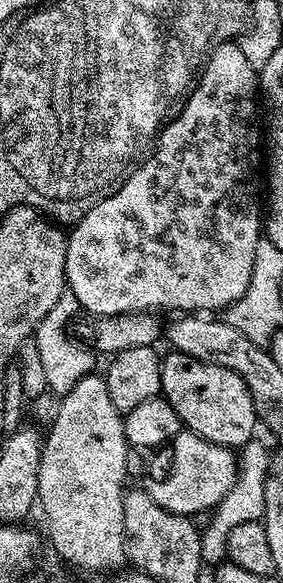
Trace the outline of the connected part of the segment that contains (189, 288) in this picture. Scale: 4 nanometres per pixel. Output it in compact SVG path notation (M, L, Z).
M225 43L217 45L207 61L204 62L202 72L199 74L198 80L193 88L192 94L189 95L187 101L180 106L179 113L172 118L167 124L161 128L158 136L154 141L154 148L145 156L144 160L139 162L132 173L126 179L123 187L118 187L118 191L111 193L106 199L102 199L94 207L90 207L90 211L86 211L86 215L80 221L75 222L71 226L70 232L67 234L68 246L66 247L66 271L64 272L64 280L66 282L67 292L78 304L81 305L85 314L92 317L109 317L110 315L118 315L119 313L151 313L153 311L161 311L160 309L177 309L175 312L180 315L196 315L201 311L216 311L212 309L227 310L228 306L234 302L246 291L250 285L251 273L254 271L255 249L262 240L262 161L260 165L260 137L262 141L262 125L256 122L256 101L258 105L258 71L254 66L246 61L245 55L239 49L236 43Z

